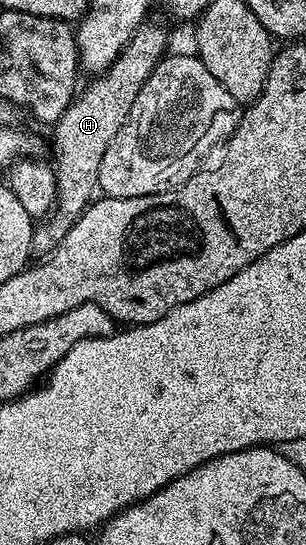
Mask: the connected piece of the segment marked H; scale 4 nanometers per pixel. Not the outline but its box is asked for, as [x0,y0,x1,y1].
[32,22,168,254]

